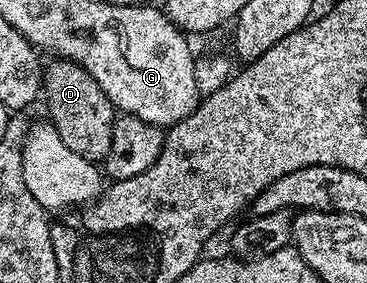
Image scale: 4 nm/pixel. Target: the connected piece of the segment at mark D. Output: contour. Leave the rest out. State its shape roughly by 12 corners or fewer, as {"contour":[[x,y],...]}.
{"contour":[[84,67],[44,70],[48,120],[68,148],[105,159],[115,106]]}

